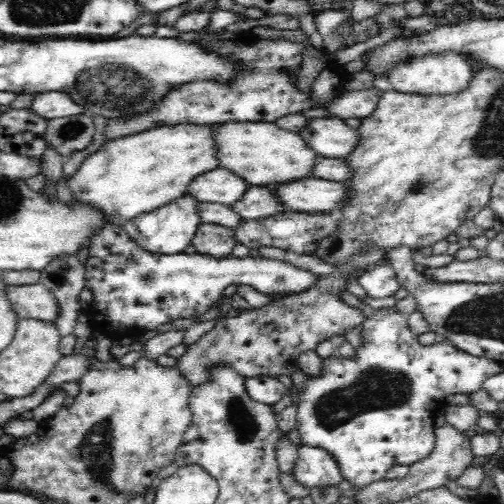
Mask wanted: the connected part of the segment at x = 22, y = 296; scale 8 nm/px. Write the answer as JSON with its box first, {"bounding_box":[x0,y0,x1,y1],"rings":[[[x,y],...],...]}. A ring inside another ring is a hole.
{"bounding_box":[6,282,60,324],"rings":[[[39,282],[22,286],[8,285],[6,293],[18,319],[32,318],[52,324],[59,317],[60,304],[56,302],[55,294]]]}

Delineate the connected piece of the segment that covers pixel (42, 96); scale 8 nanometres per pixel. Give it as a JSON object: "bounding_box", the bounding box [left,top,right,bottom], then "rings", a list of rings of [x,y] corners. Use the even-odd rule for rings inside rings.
{"bounding_box":[29,90,86,120],"rings":[[[57,90],[36,94],[29,109],[47,120],[86,112],[85,105],[77,104],[71,96]]]}

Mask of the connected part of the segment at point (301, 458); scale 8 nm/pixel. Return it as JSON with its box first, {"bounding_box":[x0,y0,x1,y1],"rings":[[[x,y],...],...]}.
{"bounding_box":[292,443,343,488],"rings":[[[302,443],[298,450],[292,475],[294,480],[314,488],[314,486],[338,486],[343,481],[339,463],[324,448]]]}

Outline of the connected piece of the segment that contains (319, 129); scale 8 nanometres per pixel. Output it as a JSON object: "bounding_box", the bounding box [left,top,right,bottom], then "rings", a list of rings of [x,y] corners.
{"bounding_box":[297,117,359,160],"rings":[[[324,117],[324,118],[311,118],[311,121],[307,122],[307,125],[297,132],[300,138],[304,139],[304,142],[319,154],[320,157],[326,158],[339,158],[344,160],[346,157],[351,156],[354,153],[355,148],[359,144],[359,131],[346,125],[344,120],[340,120],[336,117]]]}

